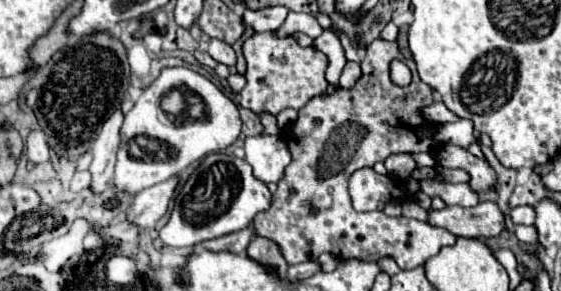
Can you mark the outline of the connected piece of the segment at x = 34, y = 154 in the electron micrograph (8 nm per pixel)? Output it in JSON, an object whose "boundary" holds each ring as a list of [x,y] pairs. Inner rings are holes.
{"boundary":[[[29,133],[25,147],[27,147],[29,163],[39,165],[49,159],[49,145],[47,145],[47,137],[43,133]]]}

